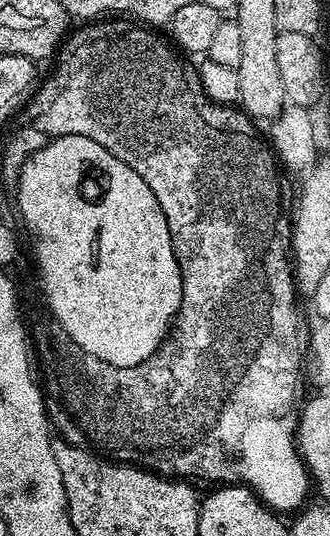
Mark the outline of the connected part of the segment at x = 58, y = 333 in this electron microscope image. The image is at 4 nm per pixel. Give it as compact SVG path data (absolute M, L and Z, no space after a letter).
M93 20L82 26L85 26L82 30L74 29L66 37L56 55L57 67L54 68L53 75L38 88L37 95L30 100L25 114L30 118L29 122L33 128L45 132L48 136L74 134L87 136L87 140L95 140L95 144L103 144L103 148L107 148L111 156L123 160L127 168L143 176L143 184L147 184L147 188L155 192L155 200L159 200L159 208L163 208L163 216L167 216L171 244L175 248L175 256L181 269L183 292L181 308L177 311L171 333L146 362L140 362L138 366L131 368L119 368L83 352L83 348L79 348L79 344L75 344L75 340L71 340L71 336L63 332L58 322L46 320L39 323L34 330L32 327L31 346L39 363L39 382L43 387L46 409L50 415L59 414L65 421L70 422L90 442L86 443L106 459L139 466L153 471L154 474L172 476L177 480L202 478L205 482L217 482L213 484L244 484L274 511L296 511L306 505L305 497L308 496L309 490L311 494L309 472L305 469L301 453L297 451L297 420L299 407L303 402L301 378L303 382L303 367L307 362L307 322L305 326L304 320L301 319L301 310L297 307L299 297L291 261L291 218L289 214L285 215L281 174L277 171L278 159L270 143L253 131L254 119L240 108L212 102L203 92L203 84L196 69L192 65L189 67L184 62L186 59L168 41L165 43L159 35L152 34L157 32L125 20Z

